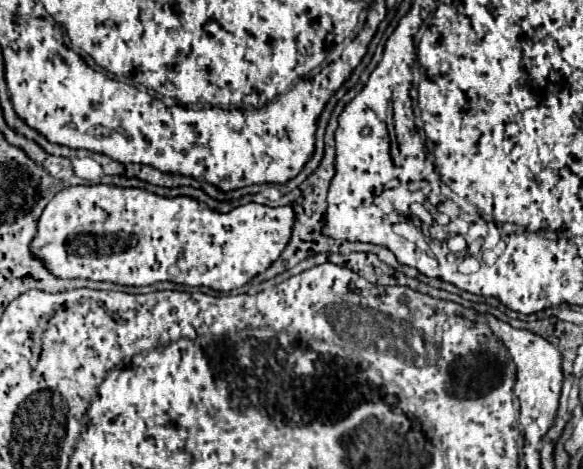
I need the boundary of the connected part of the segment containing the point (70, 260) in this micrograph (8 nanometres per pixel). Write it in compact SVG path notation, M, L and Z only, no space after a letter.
M104 184L70 186L60 190L44 208L38 232L30 242L30 254L44 262L56 278L86 278L114 282L122 286L150 286L170 280L186 286L208 286L216 292L242 288L256 274L270 268L290 242L294 214L290 206L268 208L262 204L238 206L228 214L200 208L196 200L178 196L162 198L138 188L118 188Z

